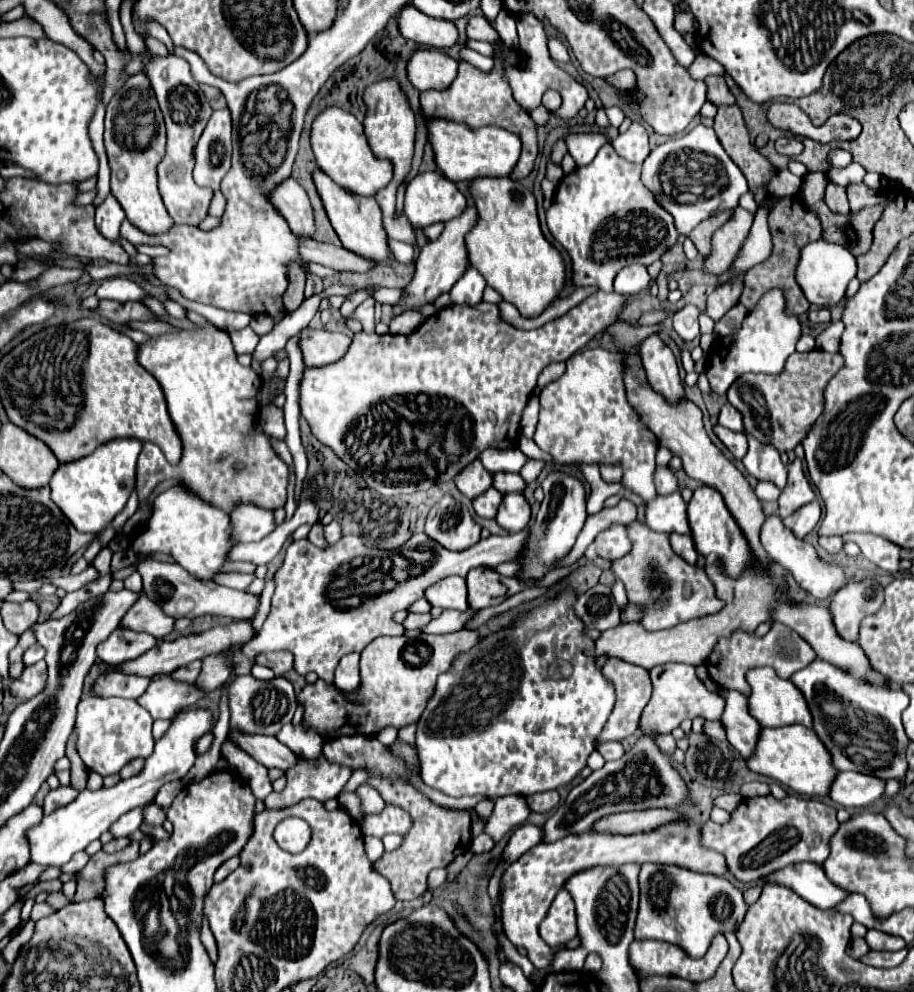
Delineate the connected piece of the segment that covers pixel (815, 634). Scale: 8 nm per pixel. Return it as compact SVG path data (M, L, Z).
M778 602L774 608L774 620L790 626L804 640L808 640L808 644L814 648L818 658L824 658L826 662L832 662L834 666L840 666L840 670L848 670L850 674L854 674L854 678L864 678L864 682L874 682L874 686L890 686L888 678L884 678L884 674L874 670L874 666L868 662L868 656L864 654L858 642L844 642L844 638L836 634L836 628L832 626L832 614L828 608L820 608L812 604L796 606L788 602Z

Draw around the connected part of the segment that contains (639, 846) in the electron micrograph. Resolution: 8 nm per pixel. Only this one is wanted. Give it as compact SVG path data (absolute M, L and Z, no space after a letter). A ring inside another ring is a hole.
M694 820L672 822L658 830L644 832L644 834L600 834L600 832L586 832L586 834L570 834L556 842L542 842L534 846L522 858L512 862L502 878L500 878L500 892L504 898L504 932L508 940L516 948L526 948L528 958L536 968L546 968L554 954L550 946L538 936L538 924L548 916L548 908L554 896L564 888L572 874L584 872L592 866L622 866L628 862L644 864L644 862L658 862L658 864L678 864L694 872L708 872L716 876L726 876L728 866L724 856L706 850L700 846L700 824Z

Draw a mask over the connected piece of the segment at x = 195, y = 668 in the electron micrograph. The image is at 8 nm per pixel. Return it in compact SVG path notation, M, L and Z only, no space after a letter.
M192 662L190 666L182 666L178 670L174 670L170 674L170 678L176 678L176 682L188 682L188 684L194 684L194 680L198 678L200 674L200 662Z

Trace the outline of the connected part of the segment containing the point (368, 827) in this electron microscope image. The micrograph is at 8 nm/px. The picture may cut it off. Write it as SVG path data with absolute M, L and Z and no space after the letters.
M386 806L380 814L364 818L362 822L362 834L364 836L376 836L382 838L386 834L408 834L408 830L412 828L412 818L408 812L404 812L402 808L396 806Z

